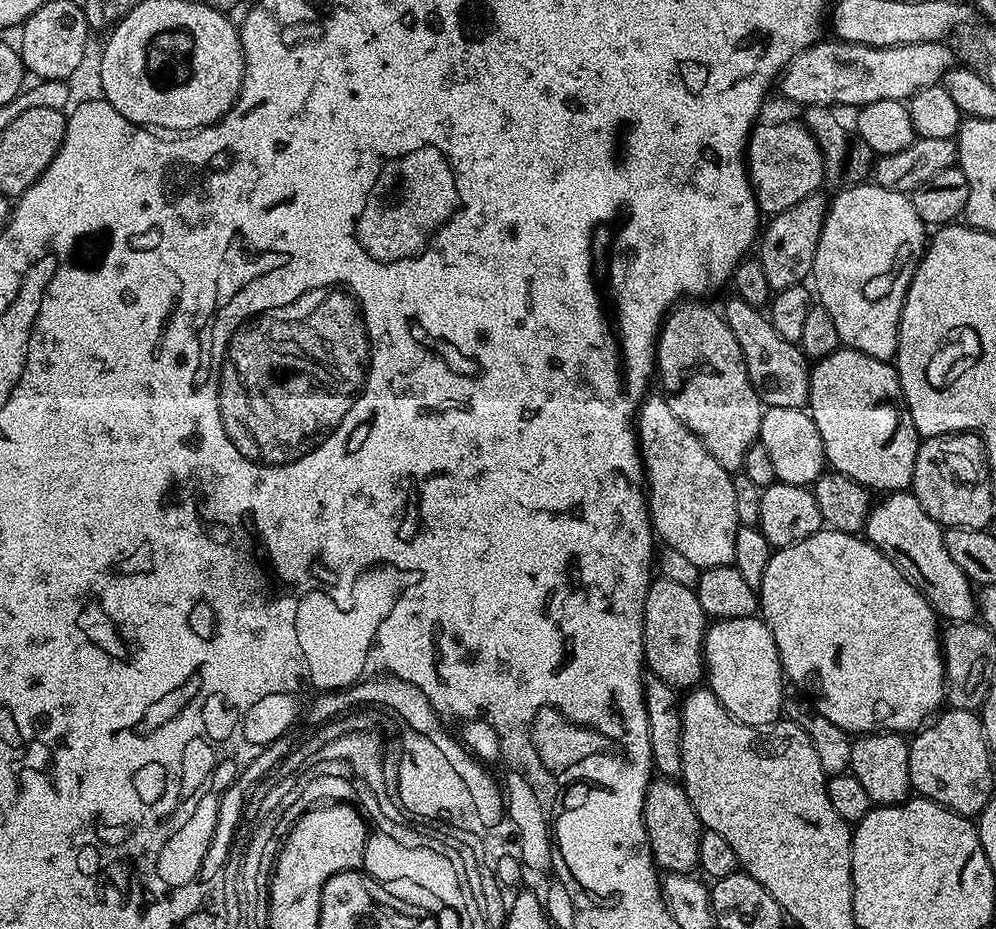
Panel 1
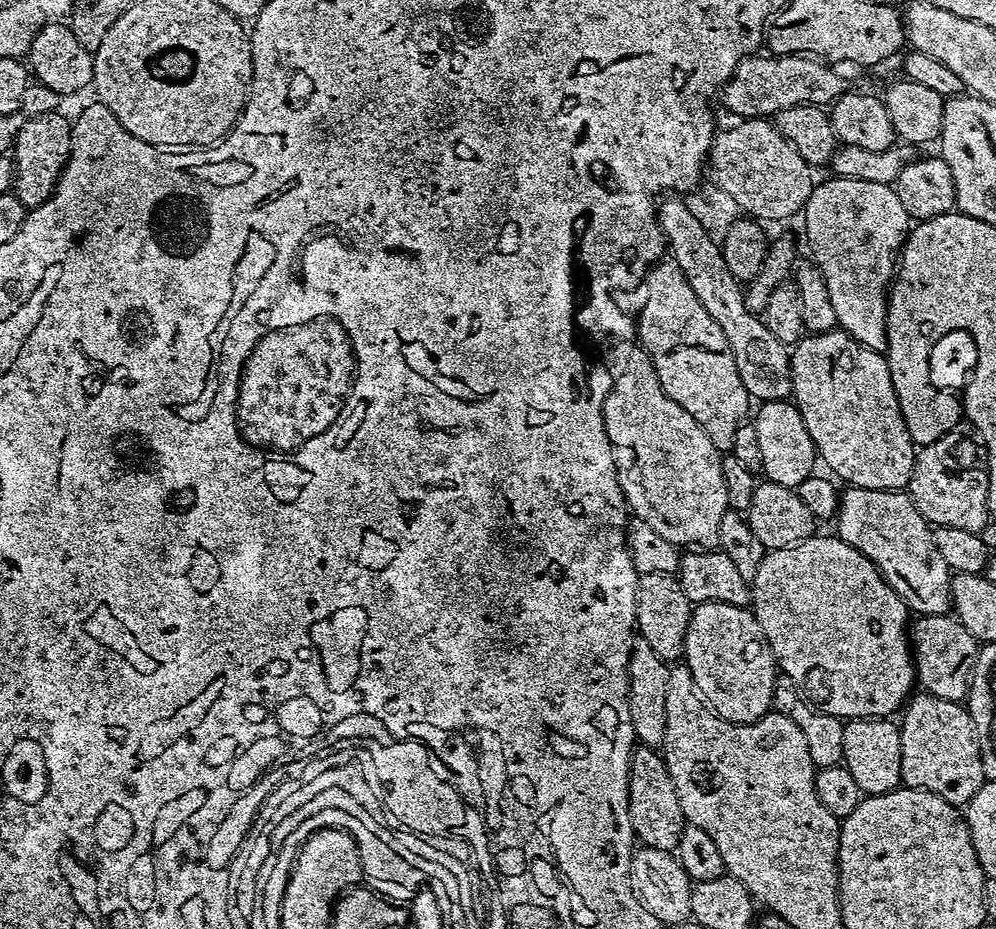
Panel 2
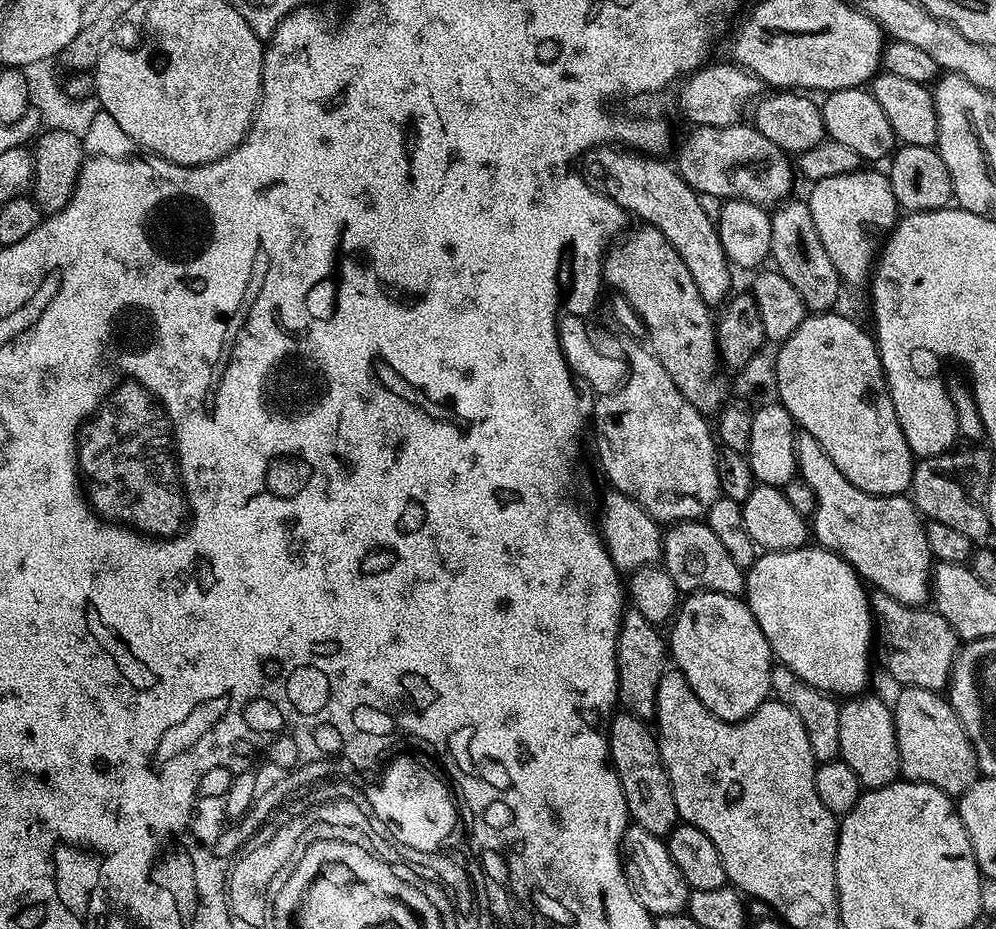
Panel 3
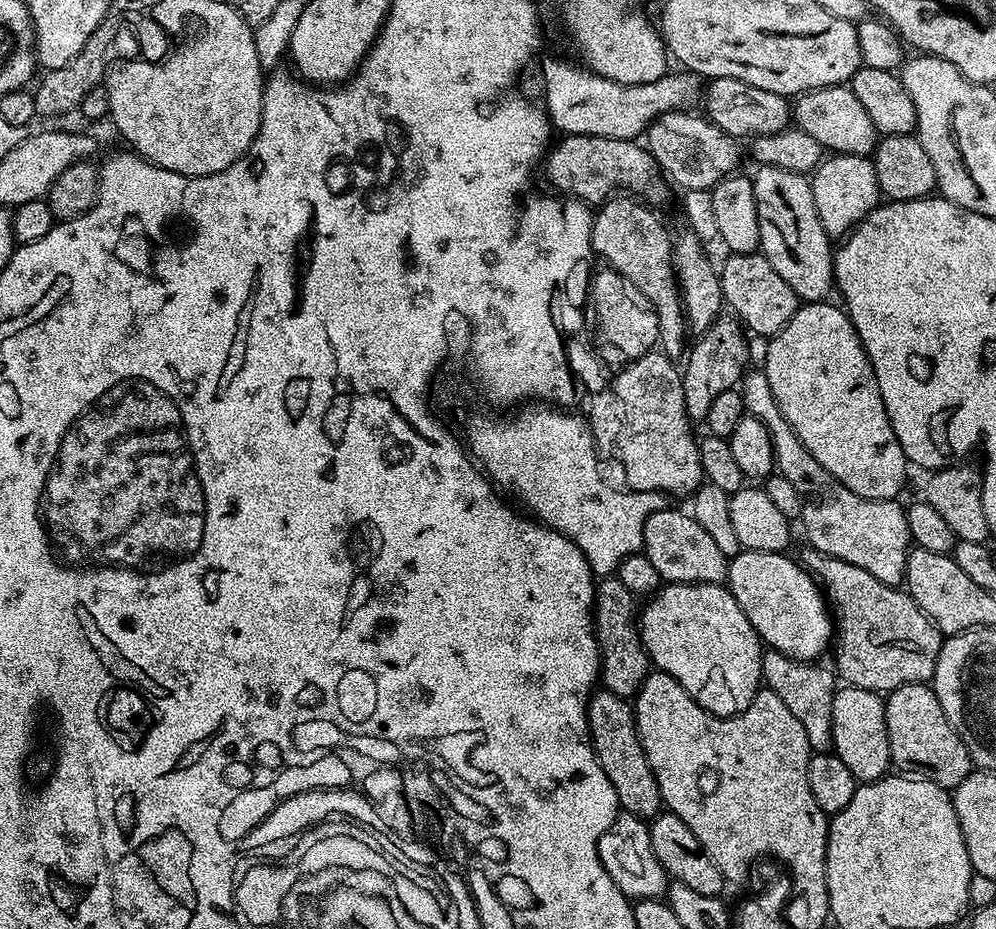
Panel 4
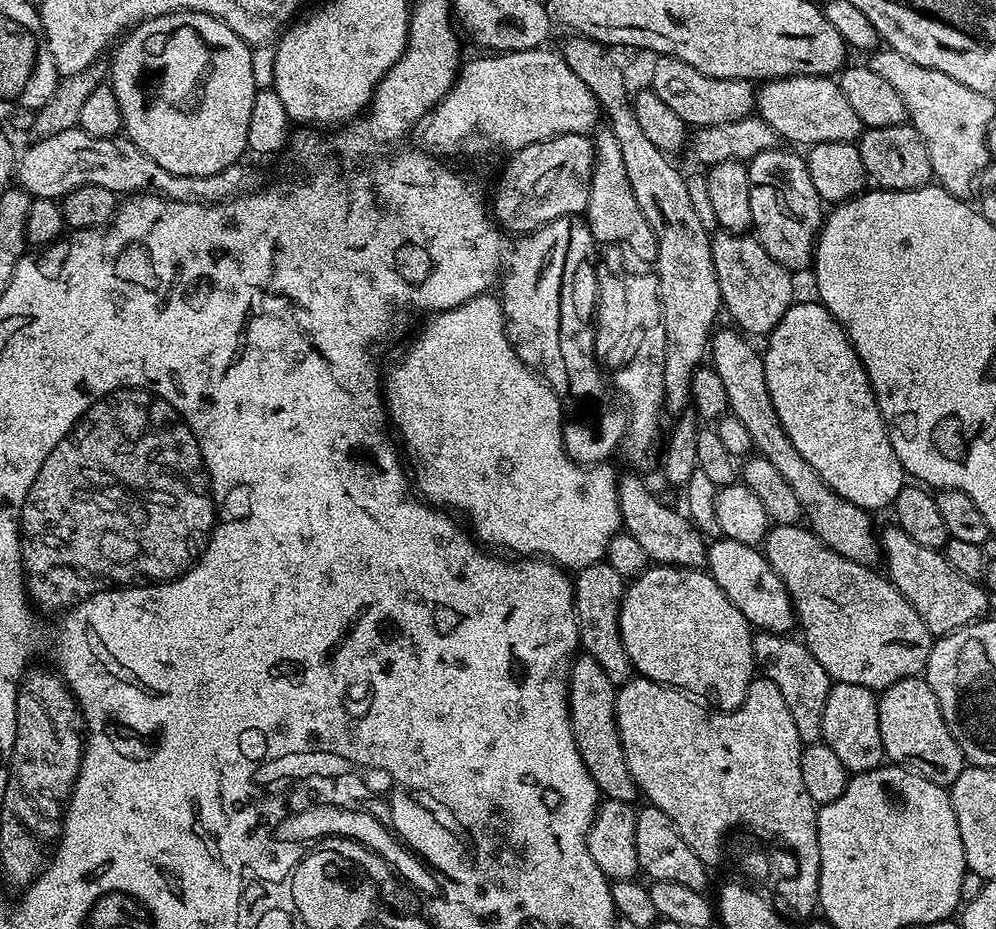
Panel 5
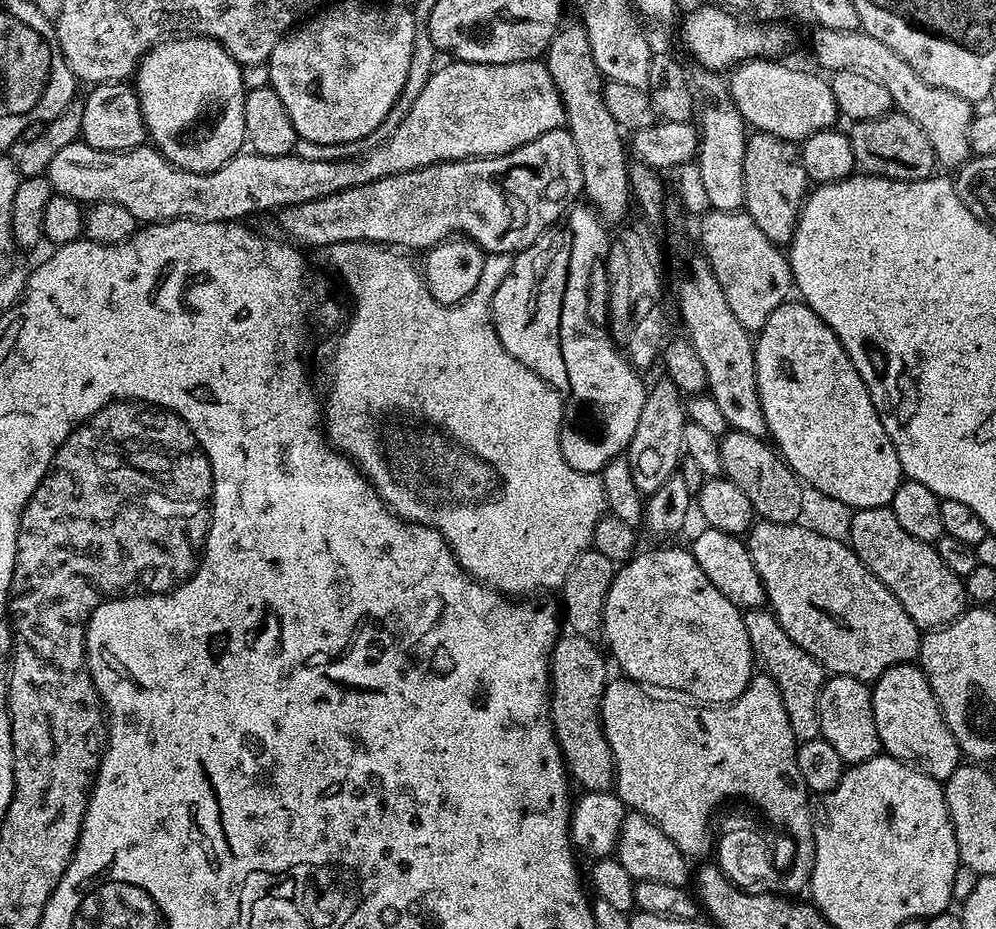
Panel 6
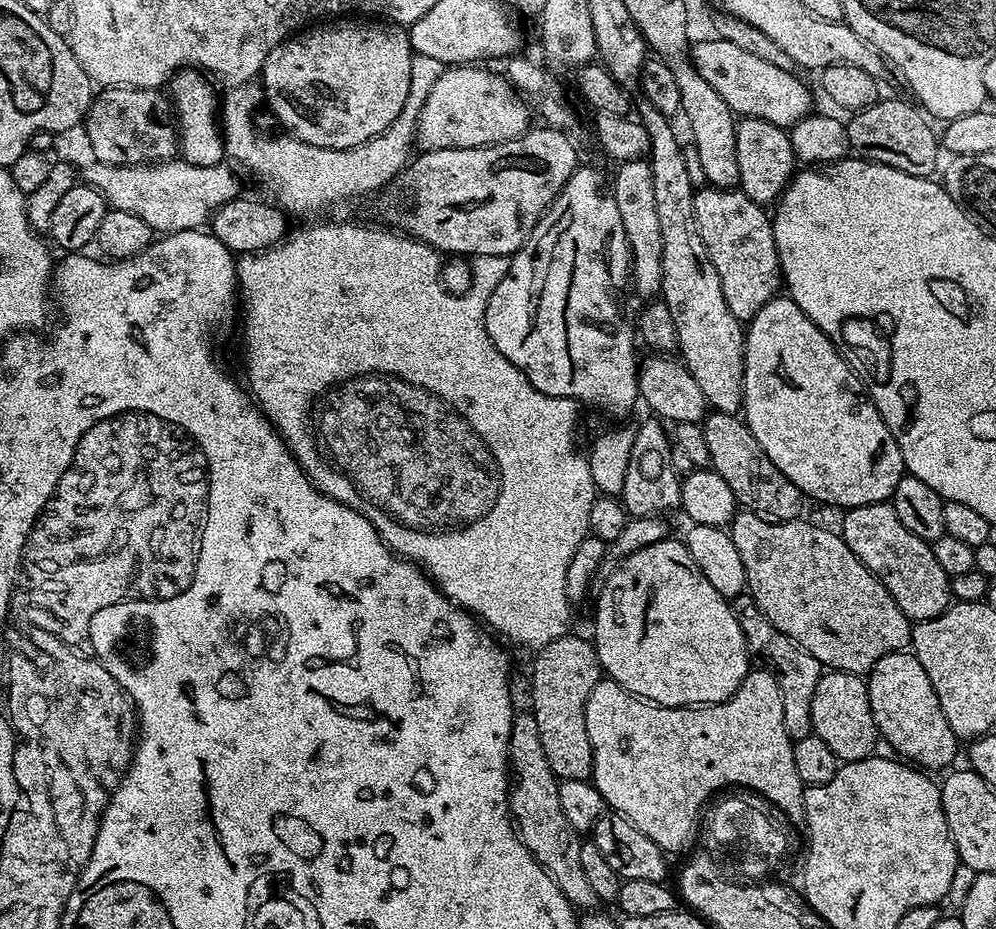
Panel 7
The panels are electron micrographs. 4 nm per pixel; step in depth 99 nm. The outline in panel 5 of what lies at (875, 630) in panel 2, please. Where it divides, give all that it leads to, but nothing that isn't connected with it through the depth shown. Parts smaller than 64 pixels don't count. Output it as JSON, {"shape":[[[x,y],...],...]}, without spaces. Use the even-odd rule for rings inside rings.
{"shape":[[[716,538],[708,544],[707,571],[718,586],[742,610],[753,629],[761,632],[791,633],[794,628],[794,609],[782,578],[778,578],[759,547],[733,540]]]}

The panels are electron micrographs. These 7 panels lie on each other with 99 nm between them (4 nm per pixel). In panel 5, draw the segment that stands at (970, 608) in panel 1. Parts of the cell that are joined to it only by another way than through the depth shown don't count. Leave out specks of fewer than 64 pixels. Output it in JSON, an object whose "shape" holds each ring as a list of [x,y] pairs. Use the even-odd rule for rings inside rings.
{"shape":[[[721,327],[710,341],[710,364],[715,368],[718,378],[722,378],[722,386],[726,388],[728,412],[746,426],[752,439],[753,449],[771,462],[782,473],[782,478],[798,497],[798,502],[806,517],[807,527],[816,533],[816,537],[830,550],[842,554],[842,558],[850,558],[850,562],[858,562],[869,566],[881,563],[882,553],[878,539],[878,528],[872,525],[869,509],[854,506],[854,502],[846,502],[822,478],[818,478],[818,470],[794,450],[794,442],[786,434],[778,414],[774,410],[774,402],[770,402],[770,390],[766,386],[766,370],[764,358],[747,344],[749,341],[735,327]]]}

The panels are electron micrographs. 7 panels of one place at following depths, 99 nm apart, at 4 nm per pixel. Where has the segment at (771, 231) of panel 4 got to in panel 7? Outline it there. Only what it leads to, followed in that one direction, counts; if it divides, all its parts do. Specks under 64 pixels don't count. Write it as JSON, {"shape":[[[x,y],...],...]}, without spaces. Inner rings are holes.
{"shape":[[[740,118],[736,121],[736,149],[738,150],[739,191],[745,192],[761,206],[779,201],[780,195],[798,171],[792,137],[774,122]],[[772,200],[772,201],[771,201]]]}

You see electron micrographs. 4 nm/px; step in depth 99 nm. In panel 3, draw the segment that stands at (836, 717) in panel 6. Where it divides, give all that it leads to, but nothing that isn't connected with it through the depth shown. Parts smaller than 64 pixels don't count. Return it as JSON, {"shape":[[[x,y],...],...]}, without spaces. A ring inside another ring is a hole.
{"shape":[[[857,694],[840,704],[838,714],[838,746],[840,759],[858,774],[861,789],[881,788],[897,783],[900,776],[900,755],[896,737],[896,717],[876,696]]]}

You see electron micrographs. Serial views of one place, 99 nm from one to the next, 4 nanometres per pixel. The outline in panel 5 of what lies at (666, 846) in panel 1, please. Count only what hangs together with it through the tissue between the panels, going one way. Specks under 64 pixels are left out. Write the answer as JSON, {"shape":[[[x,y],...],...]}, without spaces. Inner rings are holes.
{"shape":[[[580,654],[573,659],[572,672],[568,675],[568,713],[578,754],[582,754],[582,762],[590,778],[594,778],[601,797],[632,804],[637,799],[638,789],[626,766],[616,725],[617,691],[617,685],[612,684],[606,674],[602,674],[602,666],[598,666],[594,658]]]}

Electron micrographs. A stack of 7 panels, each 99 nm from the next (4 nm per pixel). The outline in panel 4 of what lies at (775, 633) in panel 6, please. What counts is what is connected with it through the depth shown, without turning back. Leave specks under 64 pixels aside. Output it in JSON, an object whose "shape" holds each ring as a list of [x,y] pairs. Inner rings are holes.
{"shape":[[[771,650],[762,655],[760,675],[767,691],[782,698],[790,714],[798,718],[802,730],[806,730],[806,742],[810,742],[813,753],[827,752],[832,748],[832,715],[834,698],[838,687],[838,677],[831,667],[823,668],[823,663],[795,660],[781,652]]]}

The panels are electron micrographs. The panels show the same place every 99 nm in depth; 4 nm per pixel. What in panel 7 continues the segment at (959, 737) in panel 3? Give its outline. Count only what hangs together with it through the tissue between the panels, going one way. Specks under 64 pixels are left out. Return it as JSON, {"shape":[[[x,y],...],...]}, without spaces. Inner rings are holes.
{"shape":[[[891,652],[878,658],[867,673],[866,683],[879,739],[883,743],[885,740],[897,752],[893,752],[897,757],[924,770],[948,770],[955,765],[952,763],[956,760],[958,747],[956,735],[950,730],[950,722],[946,722],[946,714],[942,714],[938,694],[934,694],[930,677],[922,670],[922,662],[918,662],[915,652]]]}

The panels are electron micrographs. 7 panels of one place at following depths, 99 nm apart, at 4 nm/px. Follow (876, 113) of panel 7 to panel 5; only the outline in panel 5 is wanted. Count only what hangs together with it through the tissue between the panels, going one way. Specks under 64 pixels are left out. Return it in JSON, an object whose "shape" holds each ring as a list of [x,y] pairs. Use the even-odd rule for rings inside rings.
{"shape":[[[911,123],[885,128],[864,128],[860,133],[858,147],[865,177],[871,183],[873,180],[877,189],[905,192],[911,188],[926,188],[933,183],[930,150],[926,150],[922,134],[918,134]]]}

